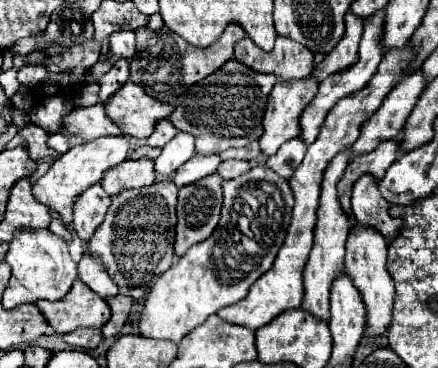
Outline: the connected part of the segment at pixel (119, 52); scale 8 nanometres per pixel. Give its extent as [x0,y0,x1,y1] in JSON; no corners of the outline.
[109,29,135,59]

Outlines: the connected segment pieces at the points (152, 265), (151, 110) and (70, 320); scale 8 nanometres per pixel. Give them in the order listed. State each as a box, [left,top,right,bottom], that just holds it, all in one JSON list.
[[87,179,177,295],[103,83,173,139],[37,279,111,335]]

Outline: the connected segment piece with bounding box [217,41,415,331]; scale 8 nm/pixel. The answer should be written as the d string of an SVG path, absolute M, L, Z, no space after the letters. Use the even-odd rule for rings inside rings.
M407 41L399 49L387 51L381 65L379 65L379 69L377 69L377 73L369 81L369 87L361 89L361 93L353 93L353 97L343 97L327 113L319 137L309 145L303 163L299 165L299 169L291 177L291 189L293 189L293 195L295 195L293 219L291 219L291 225L287 229L285 245L281 247L281 253L277 255L277 261L273 263L273 269L269 269L269 273L265 273L265 277L261 277L261 281L257 281L257 285L253 285L253 289L249 289L247 297L237 301L237 305L229 305L225 309L219 309L217 315L221 319L225 319L229 323L235 323L235 325L249 327L249 329L255 331L255 329L263 327L265 323L269 323L271 319L275 319L279 313L283 313L287 309L295 309L295 307L301 305L301 301L303 301L303 267L307 263L307 257L309 257L309 251L311 251L311 245L313 245L315 211L317 211L317 205L319 205L319 189L321 189L323 171L325 171L327 163L341 149L355 143L355 139L359 137L361 125L381 107L385 95L407 73L409 65L413 61L413 53L415 53L415 49L413 49L411 41Z

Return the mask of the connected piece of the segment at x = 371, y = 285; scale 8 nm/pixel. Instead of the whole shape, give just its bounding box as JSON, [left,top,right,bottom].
[345,225,395,337]

